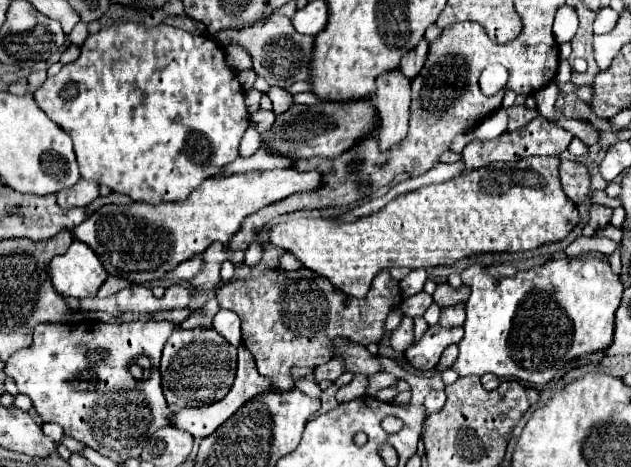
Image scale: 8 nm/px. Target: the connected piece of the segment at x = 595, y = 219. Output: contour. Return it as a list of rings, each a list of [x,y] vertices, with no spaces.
[[[592,205],[592,207],[590,207],[590,221],[588,221],[588,225],[583,228],[582,234],[584,236],[593,236],[595,232],[598,231],[598,227],[610,223],[610,217],[612,217],[612,209],[610,209],[610,207]]]

